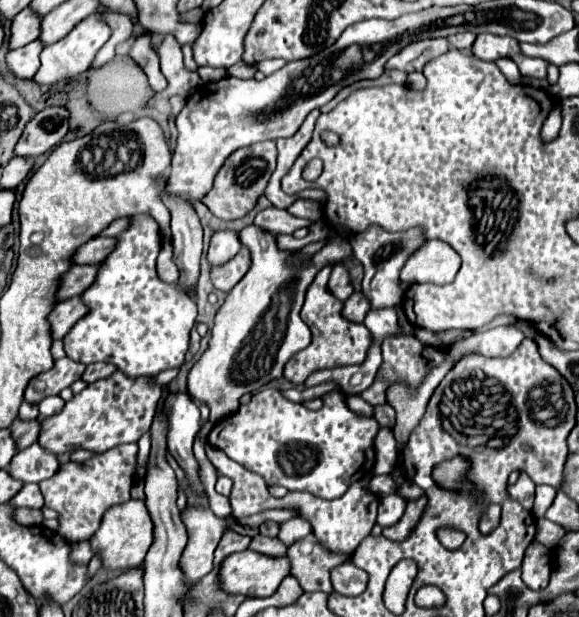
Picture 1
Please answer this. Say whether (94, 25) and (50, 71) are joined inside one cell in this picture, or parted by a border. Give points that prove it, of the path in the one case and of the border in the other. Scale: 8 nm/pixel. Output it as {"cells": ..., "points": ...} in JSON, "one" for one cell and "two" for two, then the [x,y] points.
{"cells":"one","points":[[75,54]]}

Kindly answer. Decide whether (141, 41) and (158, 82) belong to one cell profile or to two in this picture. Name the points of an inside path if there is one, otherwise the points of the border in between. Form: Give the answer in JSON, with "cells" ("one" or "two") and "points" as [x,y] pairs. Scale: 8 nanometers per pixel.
{"cells":"one","points":[[153,70]]}

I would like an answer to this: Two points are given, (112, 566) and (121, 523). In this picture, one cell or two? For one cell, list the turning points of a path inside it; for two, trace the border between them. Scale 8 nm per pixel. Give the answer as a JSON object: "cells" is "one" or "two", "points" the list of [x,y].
{"cells":"one","points":[[115,546]]}

